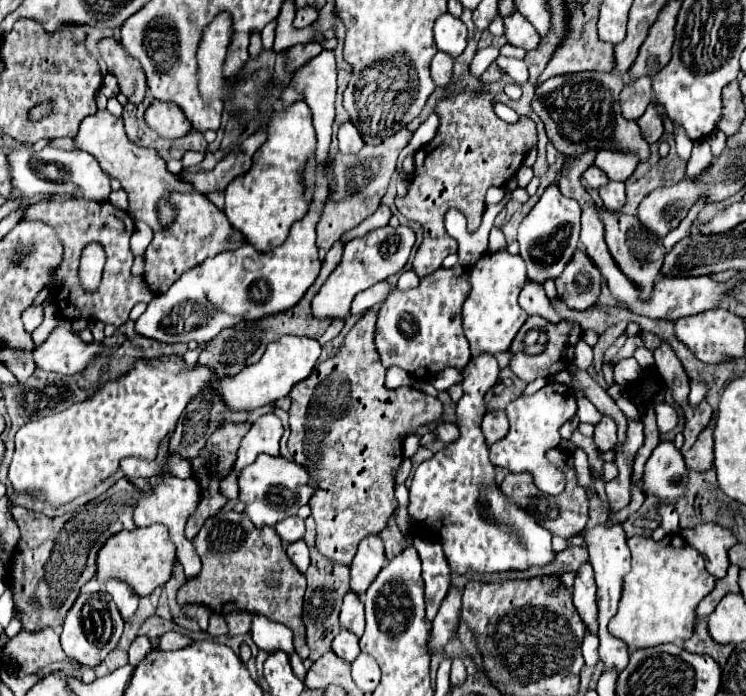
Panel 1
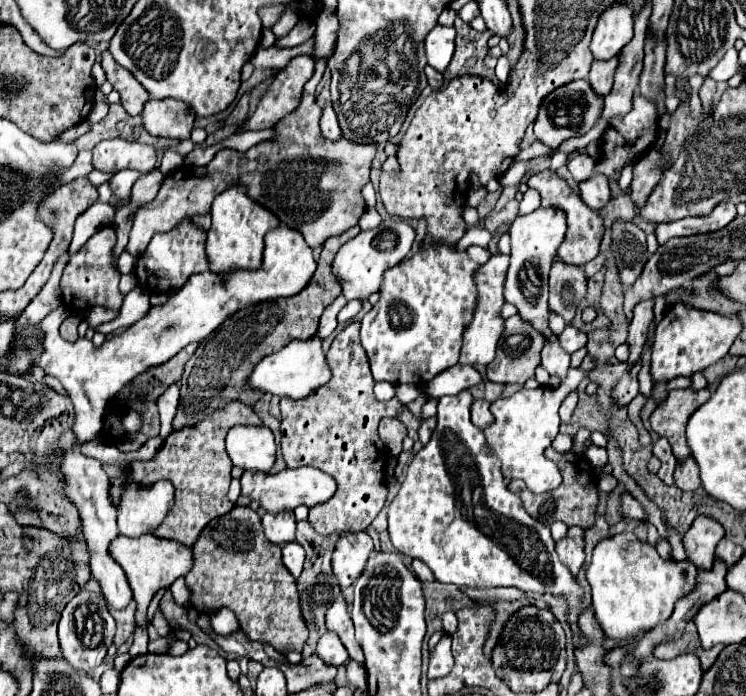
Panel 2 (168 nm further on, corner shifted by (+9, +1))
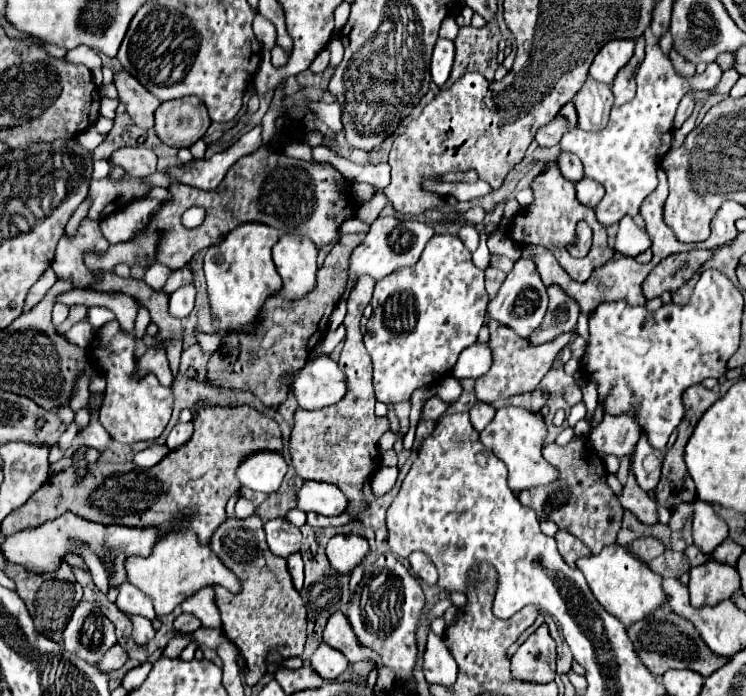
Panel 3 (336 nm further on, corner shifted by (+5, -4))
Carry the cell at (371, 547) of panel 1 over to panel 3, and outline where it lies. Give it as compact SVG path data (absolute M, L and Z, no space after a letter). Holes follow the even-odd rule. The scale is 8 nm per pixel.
M338 534L328 542L326 556L334 570L350 574L370 552L368 540L358 534Z

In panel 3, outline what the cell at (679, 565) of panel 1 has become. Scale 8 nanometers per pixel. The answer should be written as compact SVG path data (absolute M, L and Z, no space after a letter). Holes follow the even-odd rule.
M620 544L606 546L600 554L580 558L576 564L602 608L616 616L626 628L634 622L644 620L648 614L654 614L656 608L668 604L668 594L664 594L662 588L664 578Z

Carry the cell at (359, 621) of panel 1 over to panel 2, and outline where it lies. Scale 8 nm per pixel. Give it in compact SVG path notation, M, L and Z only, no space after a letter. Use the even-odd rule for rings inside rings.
M342 595L330 605L330 609L326 613L326 629L336 633L340 637L340 641L344 643L350 659L354 659L358 665L364 667L364 653L354 639L354 625L350 619L350 607Z

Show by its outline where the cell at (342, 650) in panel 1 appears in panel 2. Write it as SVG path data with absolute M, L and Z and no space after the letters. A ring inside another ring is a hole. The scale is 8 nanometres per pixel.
M324 633L316 645L316 655L328 663L328 665L334 665L334 667L340 667L346 659L348 659L348 653L342 645L342 641L334 635L334 633Z

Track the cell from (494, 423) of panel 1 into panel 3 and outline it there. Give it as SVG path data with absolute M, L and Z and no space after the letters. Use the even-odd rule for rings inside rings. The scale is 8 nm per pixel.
M478 402L474 404L474 408L470 410L470 420L472 420L472 426L482 432L494 418L494 406L492 404L484 404L484 402Z

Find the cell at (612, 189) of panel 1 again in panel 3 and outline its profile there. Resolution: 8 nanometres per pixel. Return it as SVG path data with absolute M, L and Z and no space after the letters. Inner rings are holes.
M582 178L580 182L576 182L576 196L584 206L596 208L600 198L604 198L604 186L592 178Z

